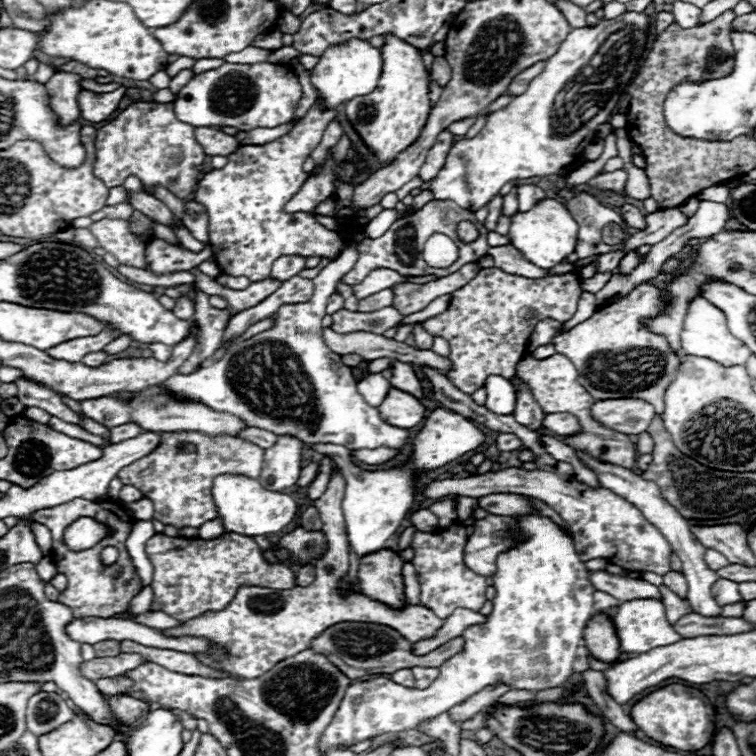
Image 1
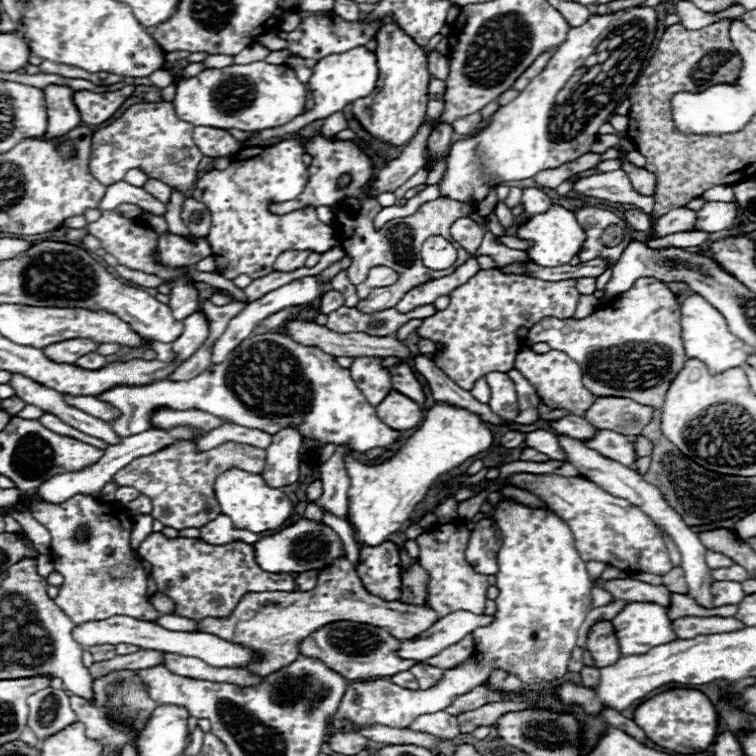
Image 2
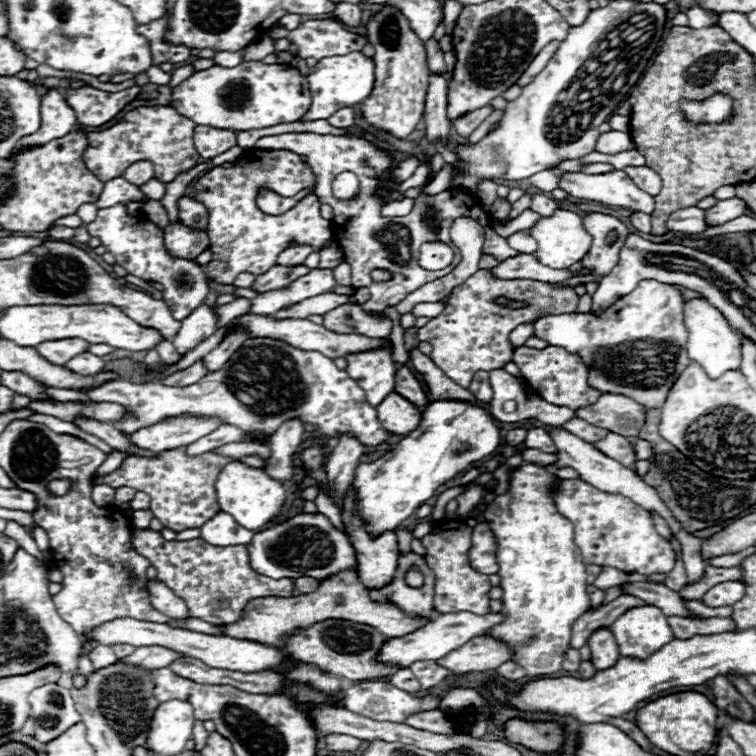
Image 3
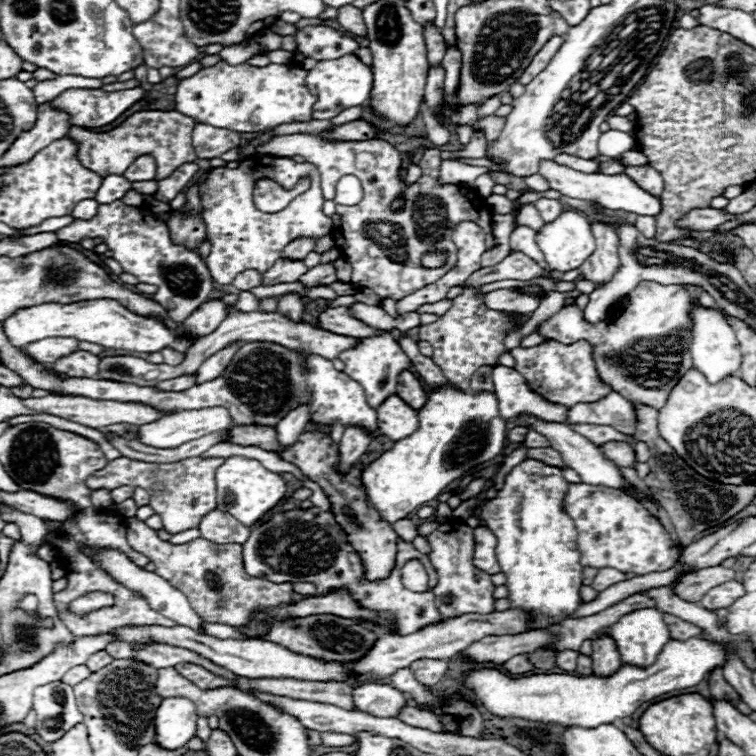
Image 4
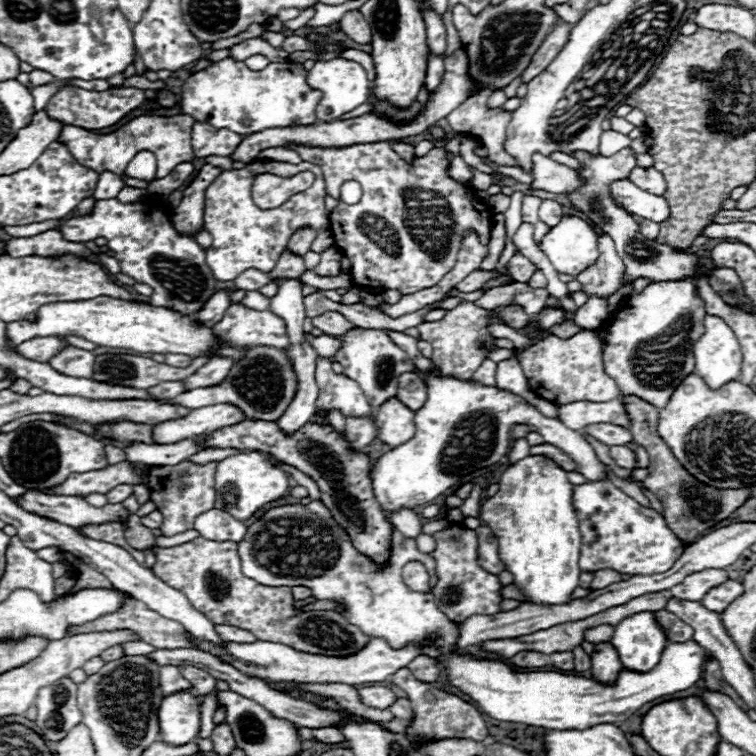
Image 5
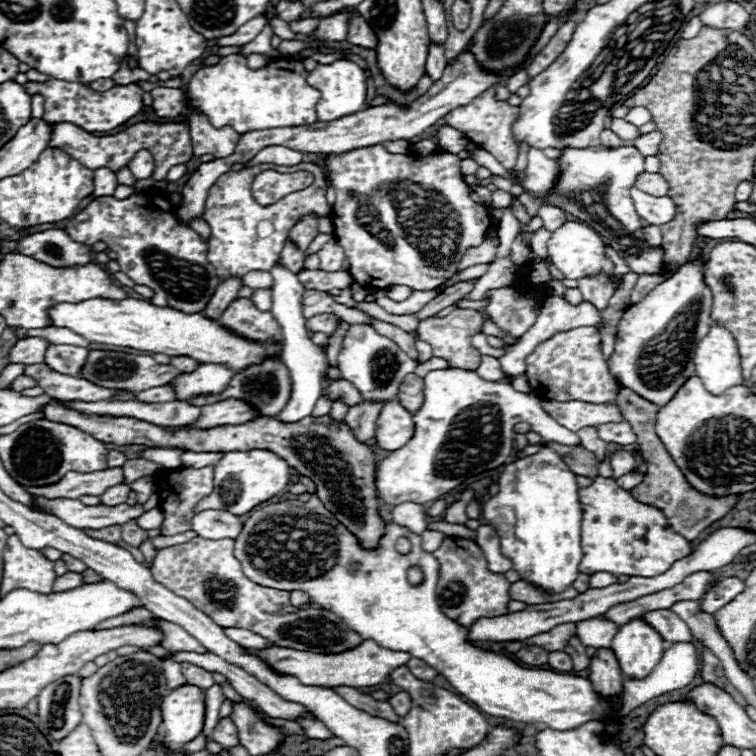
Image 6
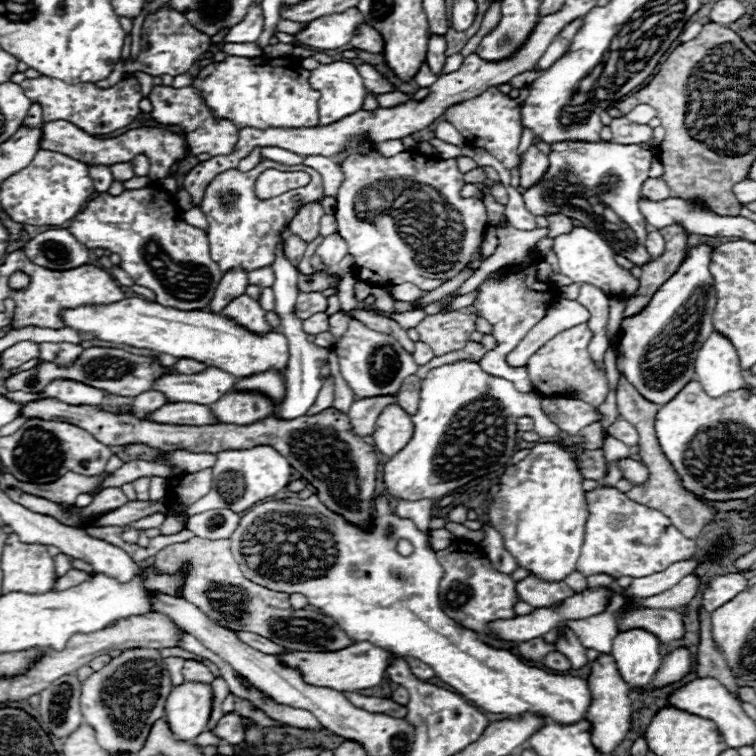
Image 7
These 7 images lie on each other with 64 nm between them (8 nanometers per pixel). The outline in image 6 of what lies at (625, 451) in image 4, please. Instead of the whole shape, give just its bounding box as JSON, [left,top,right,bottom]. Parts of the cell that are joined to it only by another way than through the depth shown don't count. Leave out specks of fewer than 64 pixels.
[612,452,636,478]

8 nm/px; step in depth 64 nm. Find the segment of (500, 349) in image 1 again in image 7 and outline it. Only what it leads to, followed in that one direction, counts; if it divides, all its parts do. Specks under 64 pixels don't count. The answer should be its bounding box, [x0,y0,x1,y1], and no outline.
[416,312,476,356]

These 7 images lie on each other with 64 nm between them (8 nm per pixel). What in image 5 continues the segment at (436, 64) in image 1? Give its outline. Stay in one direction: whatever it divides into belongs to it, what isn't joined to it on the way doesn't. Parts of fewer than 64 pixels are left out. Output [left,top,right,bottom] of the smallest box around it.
[424,10,446,54]

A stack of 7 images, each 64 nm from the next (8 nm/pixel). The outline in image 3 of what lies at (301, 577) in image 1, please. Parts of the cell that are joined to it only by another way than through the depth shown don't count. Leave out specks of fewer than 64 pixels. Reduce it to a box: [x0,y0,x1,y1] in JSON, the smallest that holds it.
[294,576,318,594]

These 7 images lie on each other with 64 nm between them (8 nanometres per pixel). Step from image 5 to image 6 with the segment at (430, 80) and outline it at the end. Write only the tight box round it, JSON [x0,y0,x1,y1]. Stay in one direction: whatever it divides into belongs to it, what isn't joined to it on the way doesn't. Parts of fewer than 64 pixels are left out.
[426,44,446,82]

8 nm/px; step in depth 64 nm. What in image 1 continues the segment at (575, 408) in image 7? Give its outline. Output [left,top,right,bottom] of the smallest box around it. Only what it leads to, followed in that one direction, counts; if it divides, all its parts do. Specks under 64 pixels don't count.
[590,400,656,434]

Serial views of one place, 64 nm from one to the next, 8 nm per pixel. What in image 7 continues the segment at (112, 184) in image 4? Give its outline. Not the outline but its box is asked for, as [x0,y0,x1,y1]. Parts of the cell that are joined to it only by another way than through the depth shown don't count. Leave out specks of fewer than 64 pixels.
[88,166,112,192]

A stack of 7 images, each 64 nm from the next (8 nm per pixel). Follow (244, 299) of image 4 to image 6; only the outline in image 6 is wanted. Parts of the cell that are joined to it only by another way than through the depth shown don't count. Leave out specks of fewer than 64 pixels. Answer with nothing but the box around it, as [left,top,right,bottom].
[250,288,272,310]

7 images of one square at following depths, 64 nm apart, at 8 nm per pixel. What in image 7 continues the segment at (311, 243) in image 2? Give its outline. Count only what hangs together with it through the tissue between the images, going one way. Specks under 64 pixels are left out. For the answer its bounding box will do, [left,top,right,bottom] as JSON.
[200,160,324,272]

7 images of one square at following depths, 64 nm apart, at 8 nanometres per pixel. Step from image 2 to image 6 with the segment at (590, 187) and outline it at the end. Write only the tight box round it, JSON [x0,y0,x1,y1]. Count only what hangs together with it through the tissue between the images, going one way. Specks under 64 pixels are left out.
[522,148,678,226]

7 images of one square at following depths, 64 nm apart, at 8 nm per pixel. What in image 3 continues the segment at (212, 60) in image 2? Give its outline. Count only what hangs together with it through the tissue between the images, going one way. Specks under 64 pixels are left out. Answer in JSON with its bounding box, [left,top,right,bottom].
[214,48,246,68]

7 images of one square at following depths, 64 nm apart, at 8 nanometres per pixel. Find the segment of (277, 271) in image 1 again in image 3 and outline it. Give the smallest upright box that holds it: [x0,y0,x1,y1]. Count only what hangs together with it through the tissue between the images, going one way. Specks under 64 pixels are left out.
[278,244,314,266]

